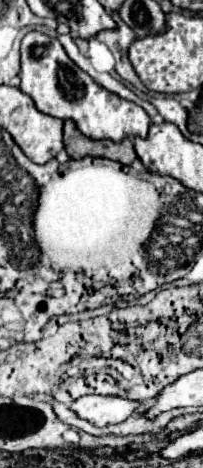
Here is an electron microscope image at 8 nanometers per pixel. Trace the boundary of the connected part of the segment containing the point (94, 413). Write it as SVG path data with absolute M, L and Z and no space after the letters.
M86 395L72 403L72 411L90 421L94 427L106 427L114 423L122 423L136 411L138 403L126 401L120 397L102 397L102 395Z

